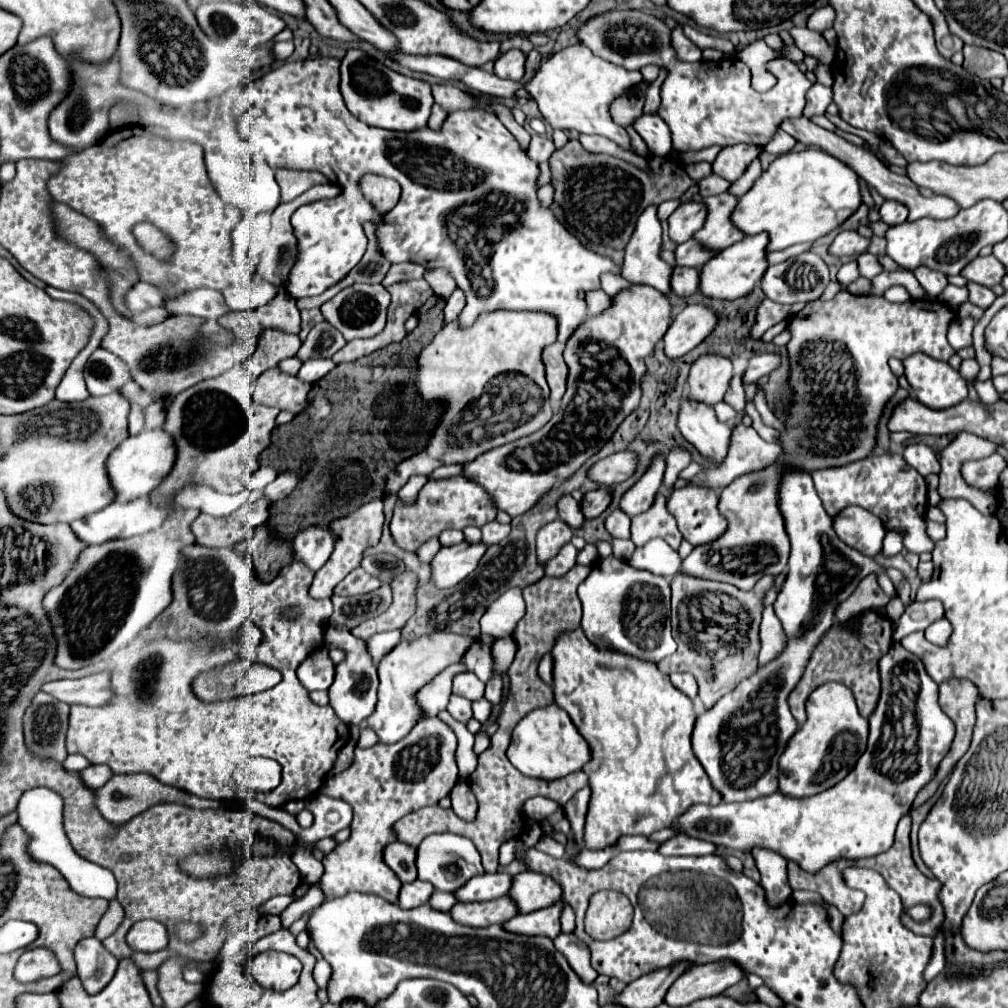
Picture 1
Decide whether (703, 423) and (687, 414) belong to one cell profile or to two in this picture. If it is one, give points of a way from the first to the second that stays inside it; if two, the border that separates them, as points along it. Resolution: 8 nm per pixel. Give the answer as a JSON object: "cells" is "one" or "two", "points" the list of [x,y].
{"cells":"one","points":[[696,418]]}

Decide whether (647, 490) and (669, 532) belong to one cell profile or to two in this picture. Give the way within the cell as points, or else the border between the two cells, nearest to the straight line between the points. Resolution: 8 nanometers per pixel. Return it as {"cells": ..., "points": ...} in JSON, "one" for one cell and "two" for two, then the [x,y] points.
{"cells":"two","points":[[631,518],[639,516],[641,515],[641,513],[646,513],[651,508],[651,505],[654,505],[658,492],[662,491]]}

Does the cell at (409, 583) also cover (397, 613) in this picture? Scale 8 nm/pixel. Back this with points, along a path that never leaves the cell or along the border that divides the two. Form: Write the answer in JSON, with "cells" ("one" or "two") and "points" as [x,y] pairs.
{"cells":"one","points":[[402,599]]}

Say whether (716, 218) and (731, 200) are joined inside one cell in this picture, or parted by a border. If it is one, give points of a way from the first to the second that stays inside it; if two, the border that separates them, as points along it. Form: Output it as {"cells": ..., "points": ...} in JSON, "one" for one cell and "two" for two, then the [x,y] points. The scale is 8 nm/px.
{"cells":"one","points":[[725,209]]}

